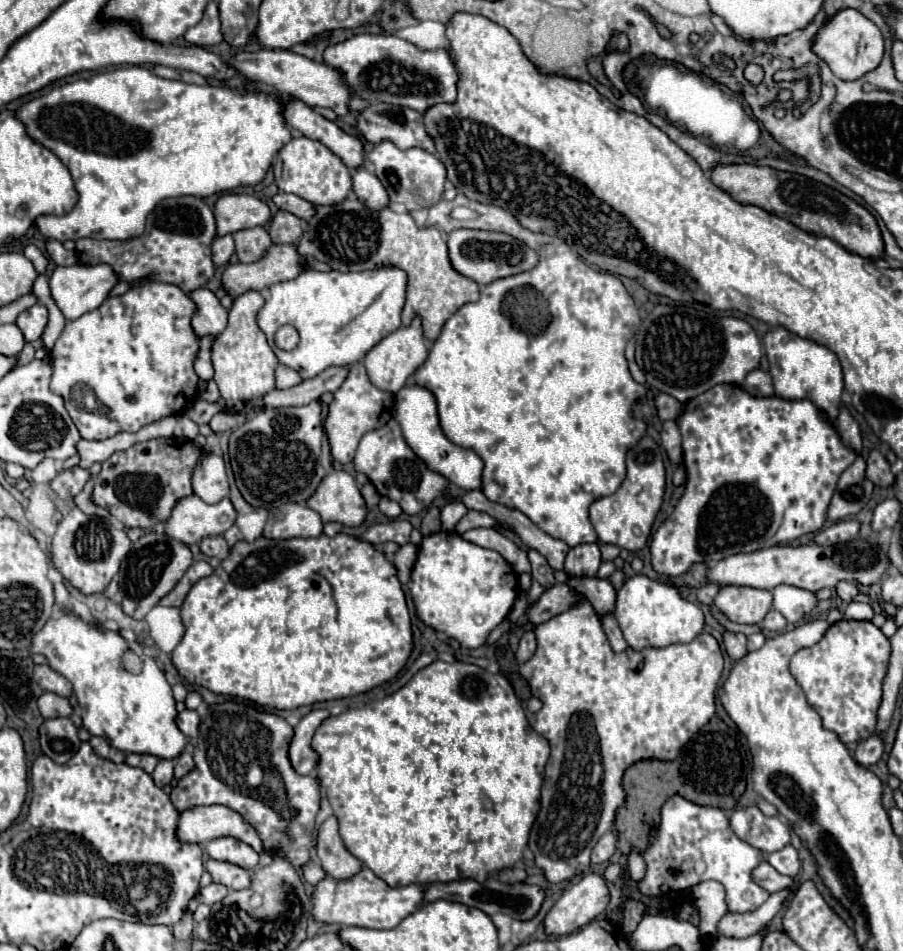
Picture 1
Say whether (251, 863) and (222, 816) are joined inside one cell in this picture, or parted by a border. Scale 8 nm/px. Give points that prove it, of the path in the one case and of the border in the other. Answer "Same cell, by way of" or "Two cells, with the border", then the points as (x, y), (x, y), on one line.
Two cells, with the border (203, 846), (207, 842), (215, 840), (215, 838), (231, 837), (251, 846), (255, 852), (262, 856)

